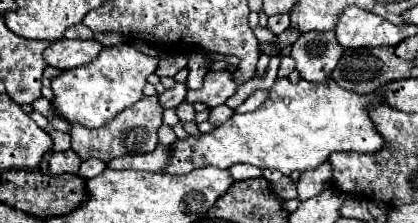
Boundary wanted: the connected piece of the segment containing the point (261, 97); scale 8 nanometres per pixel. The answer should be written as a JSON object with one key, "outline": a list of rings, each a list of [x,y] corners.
{"outline":[[[257,90],[253,92],[240,106],[235,110],[237,113],[245,113],[256,110],[267,100],[267,90]]]}

